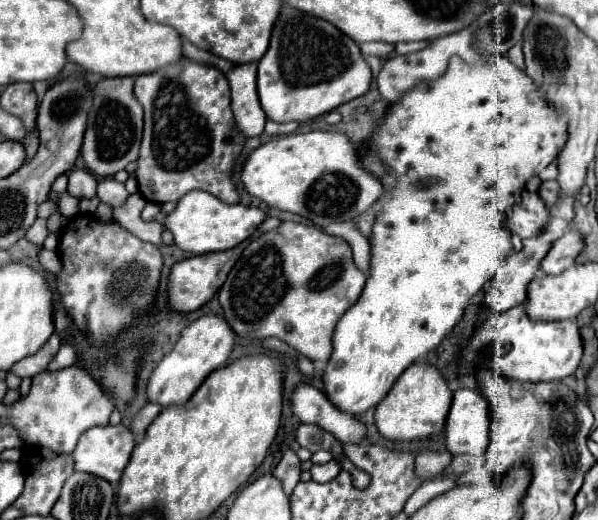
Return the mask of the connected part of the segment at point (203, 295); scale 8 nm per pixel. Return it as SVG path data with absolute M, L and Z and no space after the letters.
M229 249L229 251L189 257L189 259L175 263L169 273L169 279L167 279L167 307L169 307L169 311L185 313L185 311L197 311L199 307L203 307L225 283L227 273L231 271L231 267L237 261L235 257L237 257L235 249Z

